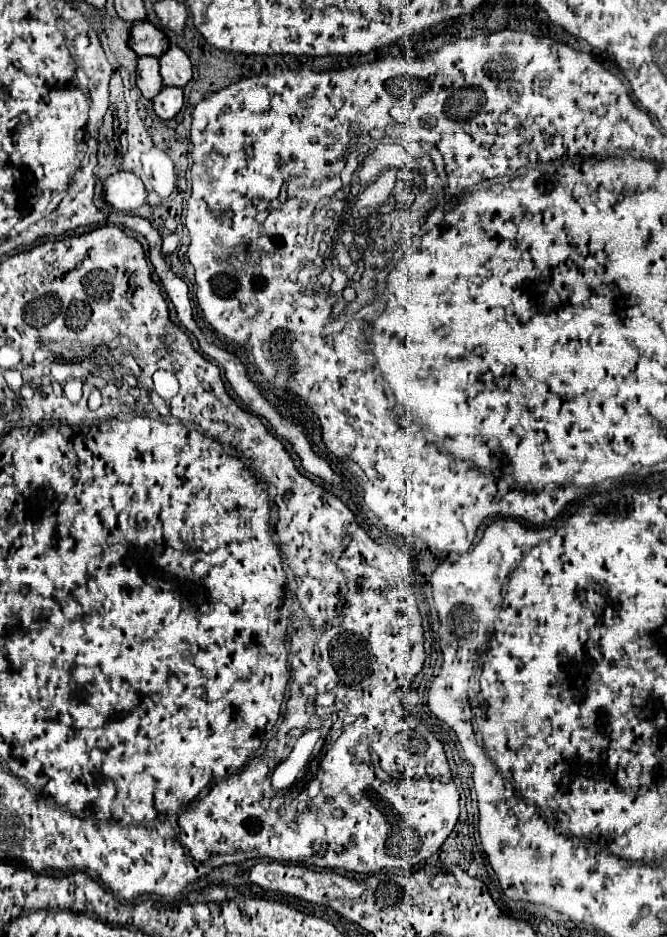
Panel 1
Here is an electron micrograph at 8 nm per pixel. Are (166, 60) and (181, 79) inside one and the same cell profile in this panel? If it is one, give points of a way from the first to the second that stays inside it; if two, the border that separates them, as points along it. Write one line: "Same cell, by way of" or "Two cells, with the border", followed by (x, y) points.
Same cell, by way of (182, 73)

